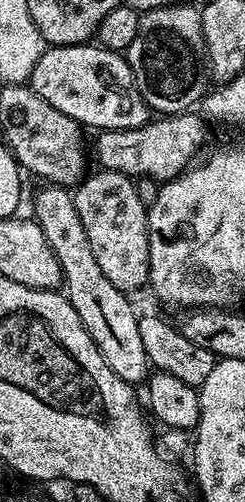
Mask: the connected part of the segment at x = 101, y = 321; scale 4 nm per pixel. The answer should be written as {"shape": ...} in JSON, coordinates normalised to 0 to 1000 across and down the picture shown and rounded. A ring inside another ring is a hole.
{"shape":[[[188,367],[167,375],[176,378],[139,394],[131,432],[180,462],[180,478],[196,478],[212,502],[229,502],[229,518],[245,518],[269,596],[286,600],[294,614],[310,614],[310,629],[327,629],[343,653],[359,653],[359,669],[376,669],[392,693],[408,693],[408,709],[424,709],[441,733],[457,733],[457,741],[473,741],[490,757],[535,765],[592,763],[620,743],[620,731],[604,701],[588,701],[588,683],[571,679],[567,620],[547,620],[543,606],[514,596],[527,594],[518,580],[473,574],[473,566],[457,566],[457,558],[424,550],[408,526],[392,526],[392,502],[376,502],[376,486],[359,486],[359,462],[343,462],[327,422],[310,422],[298,384],[265,371],[216,367]]]}

